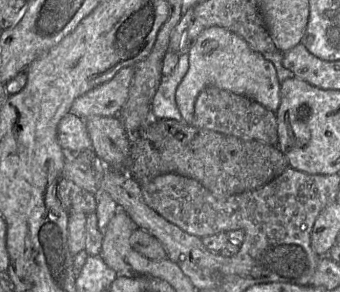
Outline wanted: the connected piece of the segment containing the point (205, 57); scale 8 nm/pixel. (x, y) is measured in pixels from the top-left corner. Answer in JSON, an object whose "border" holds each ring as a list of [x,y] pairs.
{"border":[[[219,26],[205,28],[187,49],[189,68],[179,83],[175,100],[184,119],[191,124],[194,104],[201,90],[214,86],[248,97],[267,109],[277,112],[281,103],[281,82],[273,63],[254,51],[239,35]]]}

